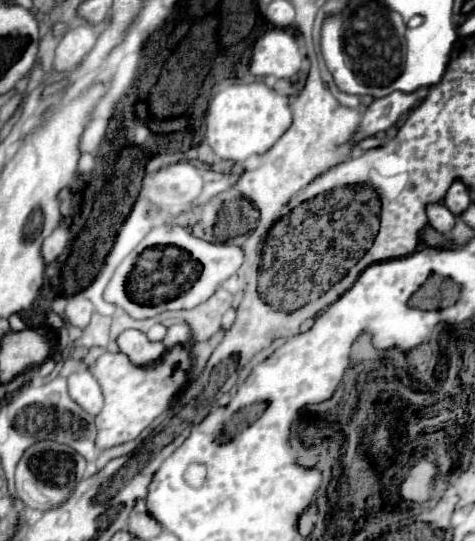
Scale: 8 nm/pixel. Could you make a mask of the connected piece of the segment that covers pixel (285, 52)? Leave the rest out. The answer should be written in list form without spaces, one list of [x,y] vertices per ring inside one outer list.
[[[270,29],[254,45],[250,73],[256,77],[272,75],[278,79],[290,79],[300,71],[300,65],[302,57],[296,37],[284,29]]]

